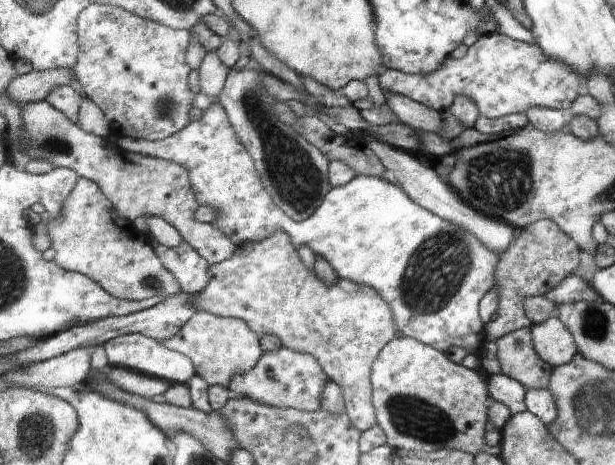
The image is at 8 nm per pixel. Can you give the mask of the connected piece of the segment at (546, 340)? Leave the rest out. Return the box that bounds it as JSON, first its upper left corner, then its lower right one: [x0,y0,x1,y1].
[530,318,578,368]

